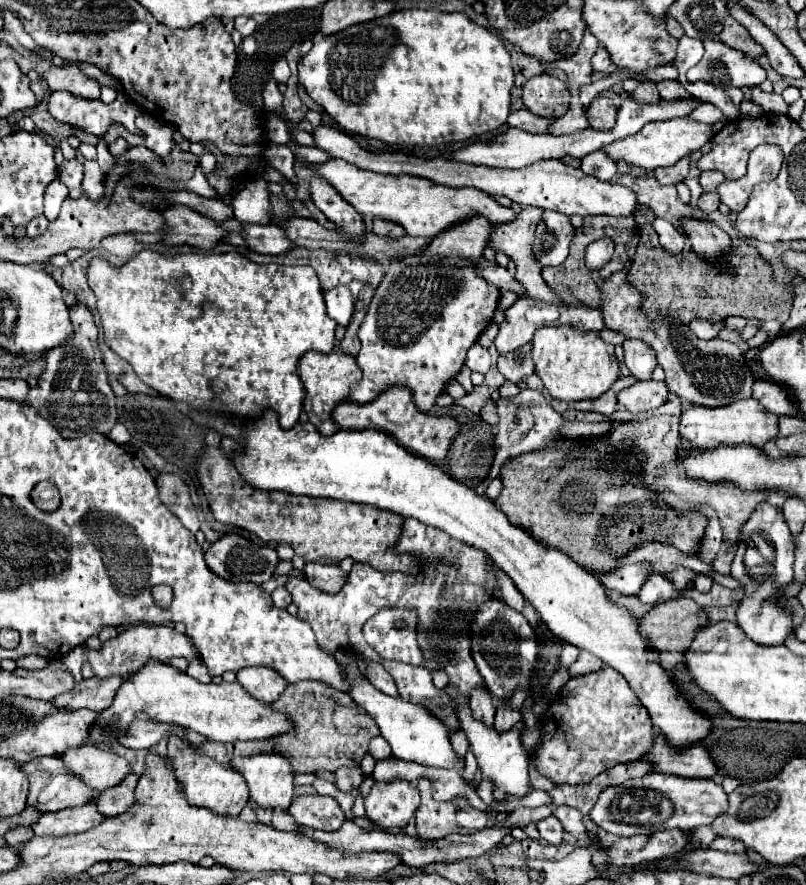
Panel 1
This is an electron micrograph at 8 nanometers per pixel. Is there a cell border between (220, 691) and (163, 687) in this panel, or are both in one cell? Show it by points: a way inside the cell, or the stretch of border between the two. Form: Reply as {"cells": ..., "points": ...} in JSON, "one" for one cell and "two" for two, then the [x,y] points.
{"cells":"one","points":[[214,704],[166,690]]}

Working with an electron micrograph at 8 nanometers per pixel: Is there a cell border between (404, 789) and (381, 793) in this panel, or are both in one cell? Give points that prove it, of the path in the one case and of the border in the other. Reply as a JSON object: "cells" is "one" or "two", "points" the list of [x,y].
{"cells":"one","points":[[394,791]]}

